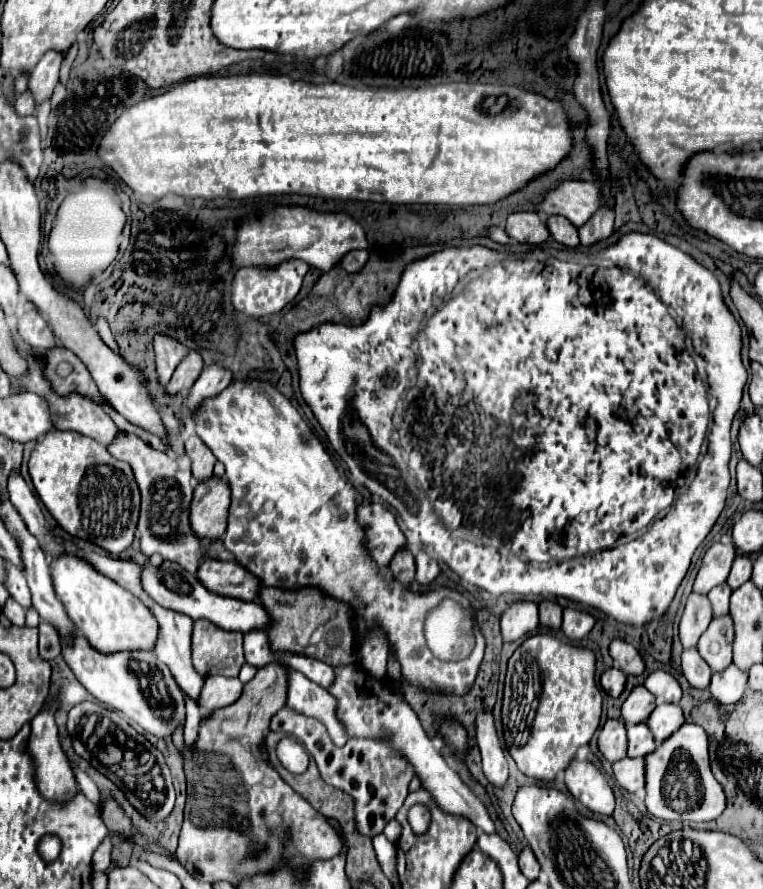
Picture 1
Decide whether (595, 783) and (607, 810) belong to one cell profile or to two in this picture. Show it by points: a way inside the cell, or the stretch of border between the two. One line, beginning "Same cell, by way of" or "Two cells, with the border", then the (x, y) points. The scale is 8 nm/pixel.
Same cell, by way of (599, 797)

